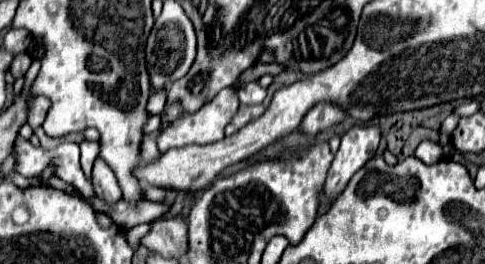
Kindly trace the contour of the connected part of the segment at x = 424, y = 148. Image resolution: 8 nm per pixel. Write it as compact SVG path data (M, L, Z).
M425 140L425 142L421 142L421 144L417 146L415 156L421 158L421 162L425 162L425 164L437 164L437 162L443 158L443 150L441 150L439 144Z

